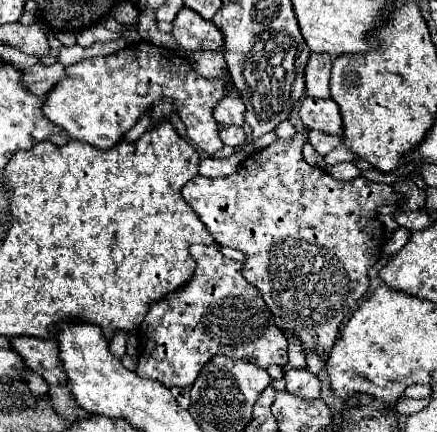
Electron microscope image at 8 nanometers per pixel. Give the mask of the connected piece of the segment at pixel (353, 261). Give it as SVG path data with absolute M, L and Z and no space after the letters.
M297 133L291 141L279 139L277 143L269 145L269 147L265 147L265 149L261 149L261 151L255 151L253 155L249 155L249 157L239 165L239 169L237 169L235 173L227 175L227 177L215 177L215 179L211 179L211 177L197 175L195 179L191 179L191 181L183 187L183 197L185 197L185 201L195 209L195 213L199 215L199 219L205 223L207 231L211 233L211 237L215 239L217 245L227 245L227 247L239 249L239 251L243 251L243 253L247 255L247 261L245 261L245 265L243 265L243 275L247 277L247 281L249 281L251 285L255 285L255 287L261 291L261 295L263 295L267 307L271 309L271 313L273 313L273 317L275 317L275 325L277 325L279 329L283 329L283 331L291 331L291 333L299 335L301 341L303 341L305 353L307 353L307 351L317 351L323 359L327 359L327 355L329 355L329 351L331 351L331 347L333 347L333 343L335 343L335 339L337 339L339 325L341 325L343 319L351 313L353 305L355 305L361 297L365 297L365 291L367 291L367 287L369 287L369 277L367 277L369 267L373 265L373 261L375 261L377 255L381 253L381 245L383 245L383 223L377 219L377 207L381 207L381 205L393 205L393 203L403 203L405 197L399 195L397 191L393 191L389 185L369 181L369 179L363 177L363 175L357 177L357 179L353 179L353 181L337 181L337 179L333 179L329 173L325 173L323 169L311 167L311 165L303 159L301 147L303 147L303 135L301 135L301 133Z

